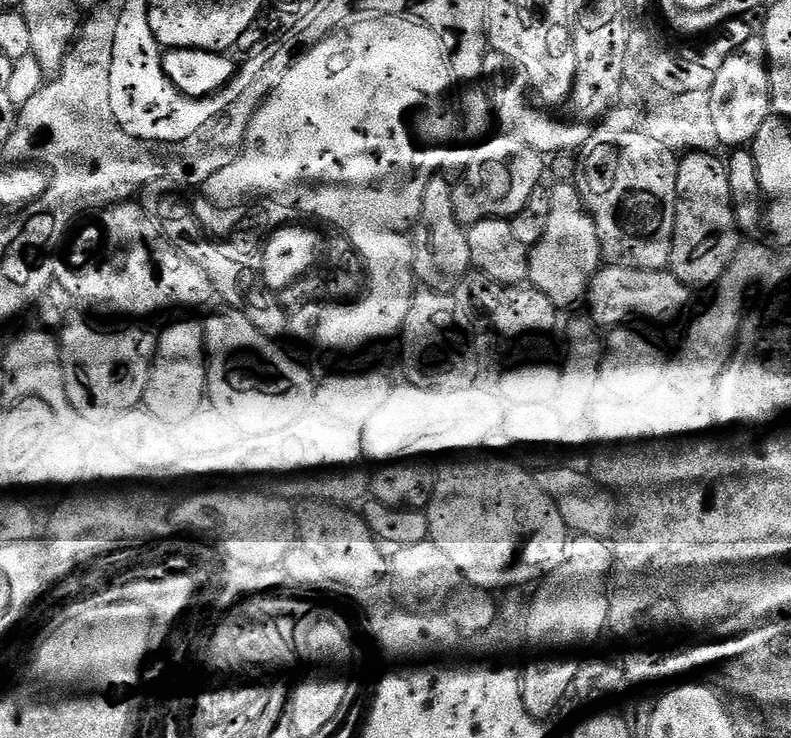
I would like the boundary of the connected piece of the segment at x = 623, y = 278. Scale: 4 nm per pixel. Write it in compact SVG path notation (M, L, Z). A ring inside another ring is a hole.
M601 267L588 290L586 305L592 313L590 319L597 329L611 330L629 323L631 316L640 320L653 320L656 324L672 324L684 312L690 290L671 270L647 272L637 268Z

